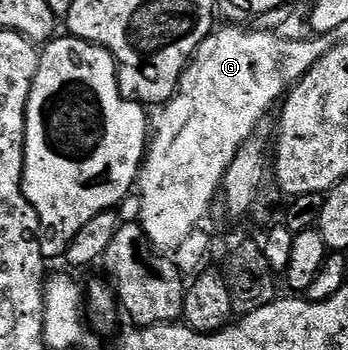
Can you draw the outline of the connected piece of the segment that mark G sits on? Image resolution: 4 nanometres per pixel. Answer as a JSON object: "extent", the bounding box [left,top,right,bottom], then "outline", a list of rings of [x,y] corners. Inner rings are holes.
{"extent":[139,28,331,254],"outline":[[[225,28],[222,32],[220,29],[201,43],[195,59],[185,69],[177,95],[164,105],[165,117],[162,118],[161,125],[158,128],[156,125],[151,147],[139,173],[139,223],[141,229],[149,235],[150,242],[166,254],[173,254],[201,224],[200,220],[208,214],[213,199],[216,196],[218,199],[222,191],[228,168],[235,162],[241,148],[256,133],[257,125],[269,116],[269,107],[277,99],[280,101],[302,76],[306,76],[331,47],[330,41],[325,38],[288,40],[285,34],[278,34],[276,31],[250,28]]]}

